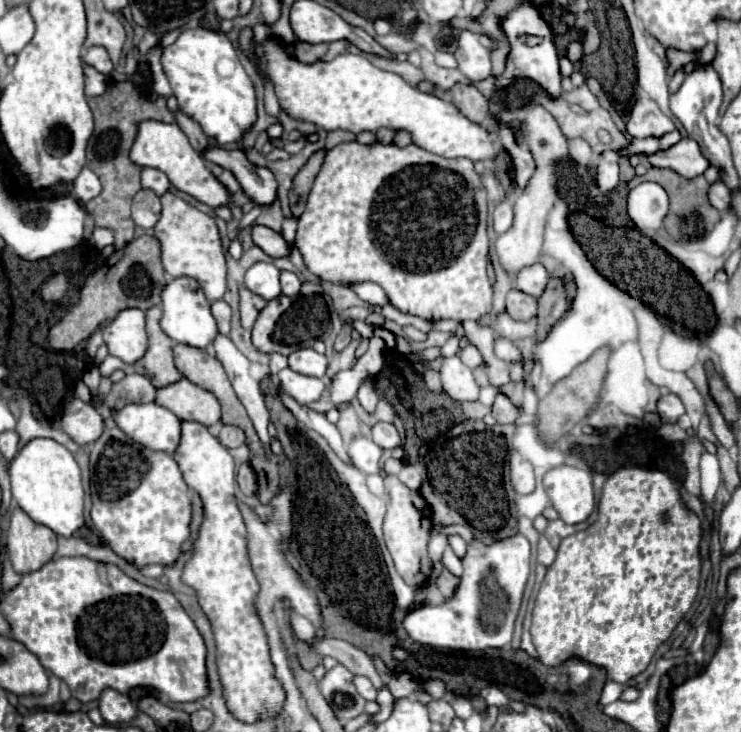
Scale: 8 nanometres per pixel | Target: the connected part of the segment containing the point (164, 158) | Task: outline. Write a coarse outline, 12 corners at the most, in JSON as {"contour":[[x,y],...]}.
{"contour":[[140,121],[132,163],[154,167],[208,207],[226,187],[192,151],[178,123]]}

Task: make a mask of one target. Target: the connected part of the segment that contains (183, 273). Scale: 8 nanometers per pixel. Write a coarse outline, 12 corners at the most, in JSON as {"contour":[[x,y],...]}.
{"contour":[[164,193],[154,231],[172,279],[226,291],[214,219]]}

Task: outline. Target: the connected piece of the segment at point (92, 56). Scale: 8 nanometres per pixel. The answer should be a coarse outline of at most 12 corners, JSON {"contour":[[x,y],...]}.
{"contour":[[92,47],[82,61],[110,75],[112,63],[104,47]]}

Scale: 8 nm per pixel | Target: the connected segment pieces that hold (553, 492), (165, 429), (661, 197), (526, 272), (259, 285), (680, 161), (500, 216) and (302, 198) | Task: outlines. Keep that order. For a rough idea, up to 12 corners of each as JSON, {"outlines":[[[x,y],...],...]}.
{"outlines":[[[556,467],[544,489],[568,525],[594,511],[592,473]],[[156,403],[126,405],[112,419],[134,443],[174,455],[180,421]],[[658,183],[628,195],[628,215],[640,231],[660,229],[668,195]],[[536,263],[520,269],[514,287],[540,297],[550,275]],[[256,263],[244,285],[266,301],[280,295],[280,271]],[[688,137],[656,155],[640,155],[652,167],[698,177],[710,167]],[[504,199],[494,209],[496,233],[512,225],[512,201]],[[316,151],[294,177],[290,209],[300,217],[310,187],[322,167],[324,151]]]}

